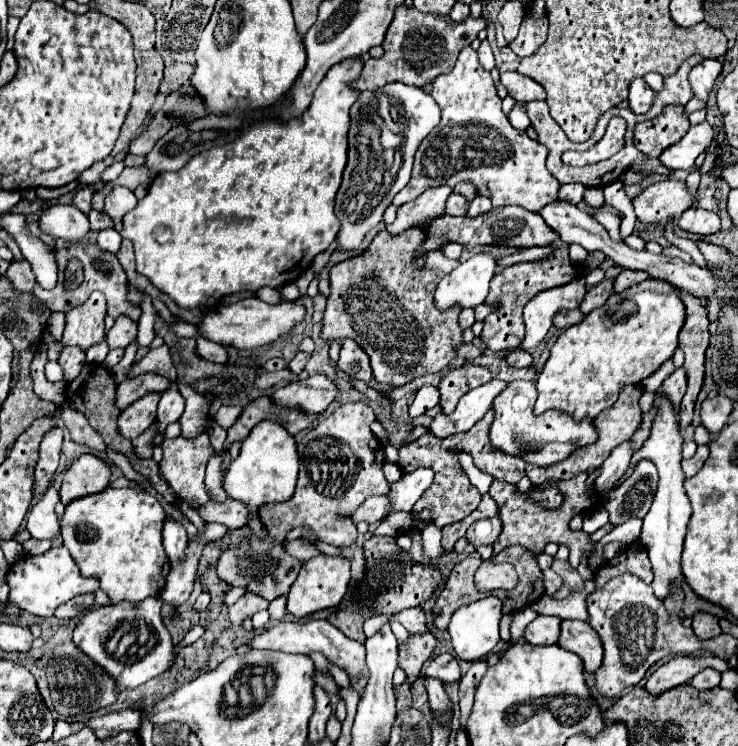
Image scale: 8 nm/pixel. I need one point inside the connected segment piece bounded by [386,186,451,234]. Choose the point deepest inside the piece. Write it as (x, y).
(431, 204)

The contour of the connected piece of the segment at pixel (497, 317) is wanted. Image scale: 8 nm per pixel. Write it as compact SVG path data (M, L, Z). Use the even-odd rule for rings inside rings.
M555 246L551 258L547 260L537 260L537 262L521 262L513 264L493 276L493 284L489 284L489 294L487 294L487 304L499 304L499 308L485 318L485 328L481 334L481 340L491 352L499 350L515 350L521 346L523 336L525 336L525 322L523 322L523 308L525 304L539 292L555 286L565 286L573 278L579 278L581 266L573 264L569 260L567 248Z

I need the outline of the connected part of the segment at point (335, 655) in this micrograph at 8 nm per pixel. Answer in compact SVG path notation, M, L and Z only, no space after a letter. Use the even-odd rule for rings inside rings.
M311 620L307 624L301 622L279 622L275 628L259 634L253 642L253 648L261 650L281 650L289 654L311 654L311 652L321 652L329 662L335 666L347 670L351 676L359 676L359 672L365 668L365 644L347 638L341 630L337 630L333 624L327 620Z

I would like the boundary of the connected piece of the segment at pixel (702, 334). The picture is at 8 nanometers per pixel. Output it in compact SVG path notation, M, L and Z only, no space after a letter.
M679 290L679 296L687 308L687 320L679 334L679 348L685 352L685 372L687 372L687 392L681 402L679 412L679 430L691 424L693 418L693 404L703 384L703 364L705 364L705 350L709 344L709 320L701 300L689 292Z

